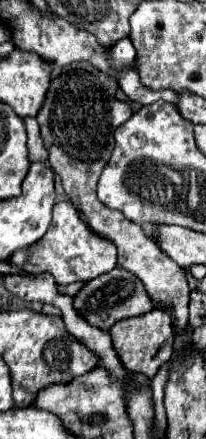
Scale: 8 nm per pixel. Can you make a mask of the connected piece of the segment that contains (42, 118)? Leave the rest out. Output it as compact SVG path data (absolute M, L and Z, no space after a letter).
M89 68L89 72L73 72L73 74L65 74L65 76L59 76L51 82L49 86L49 92L47 92L47 100L43 104L43 108L39 110L37 114L37 122L41 126L41 136L43 136L43 142L45 142L45 148L49 150L49 164L51 168L55 170L55 174L59 174L61 178L61 184L67 192L67 196L71 198L71 202L75 204L77 212L83 216L83 220L87 222L87 226L111 240L117 250L119 250L119 266L133 272L145 286L145 292L151 296L153 302L161 304L163 308L167 310L173 310L173 318L175 318L175 324L177 324L177 332L183 334L185 328L189 326L189 284L187 284L187 276L185 276L185 270L175 264L167 254L161 252L161 248L143 232L143 228L131 220L127 220L127 216L123 216L123 212L115 212L111 208L107 208L97 196L95 196L95 184L103 172L103 168L107 166L107 160L113 152L113 132L125 122L129 120L131 116L131 108L125 104L125 102L119 102L115 98L111 98L103 86L107 86L107 80L99 80L103 78L103 72L97 72L95 68Z

